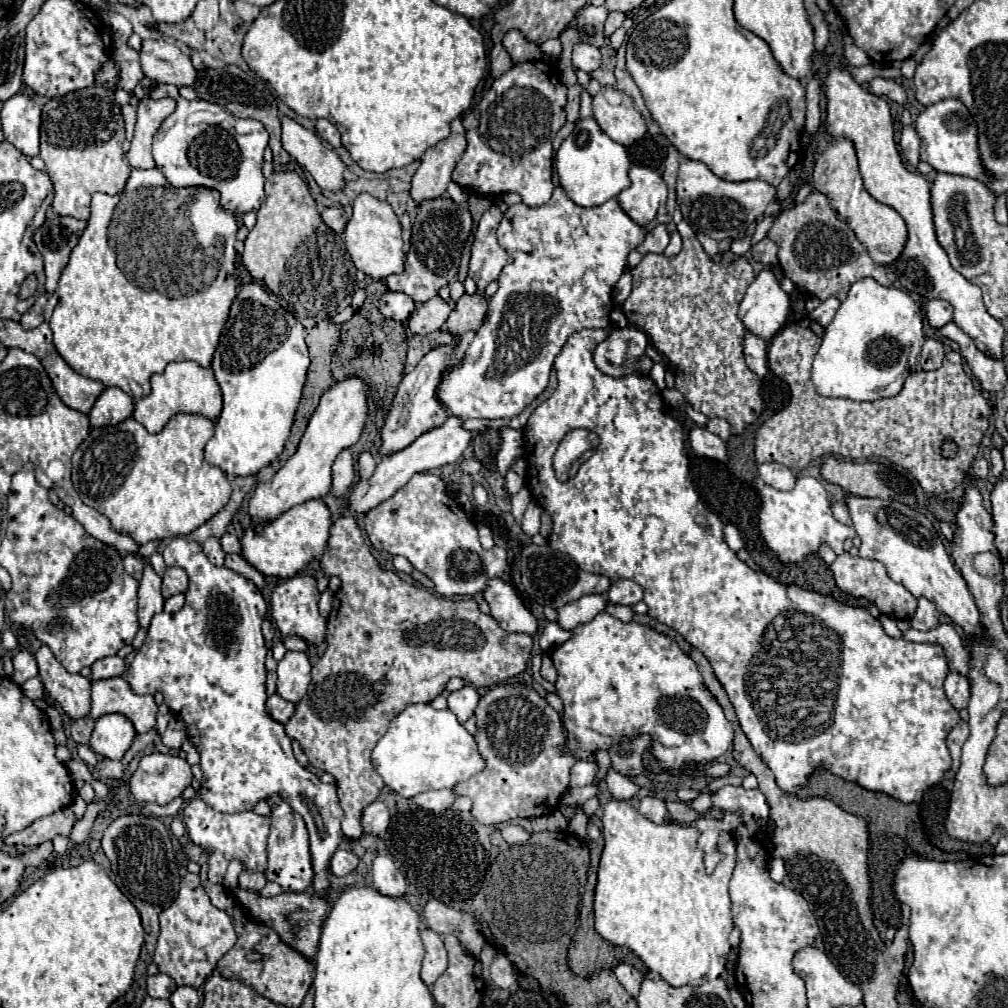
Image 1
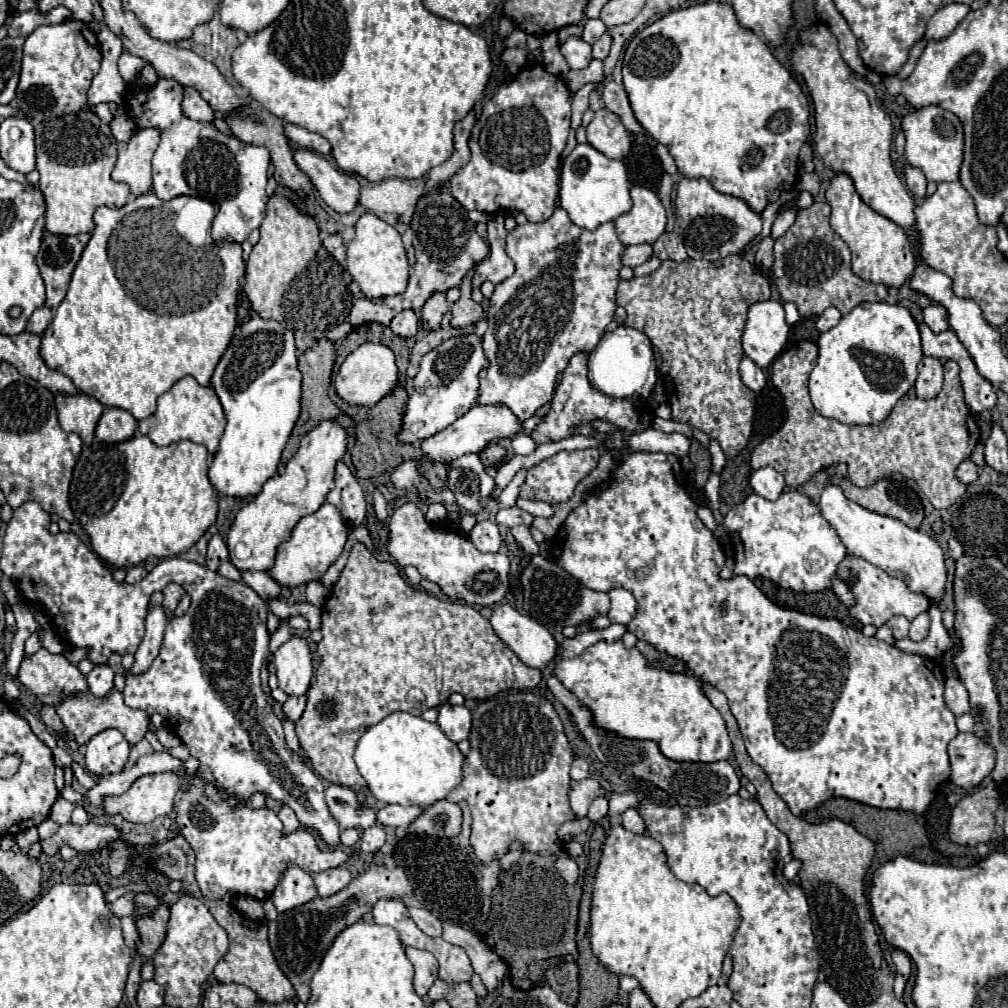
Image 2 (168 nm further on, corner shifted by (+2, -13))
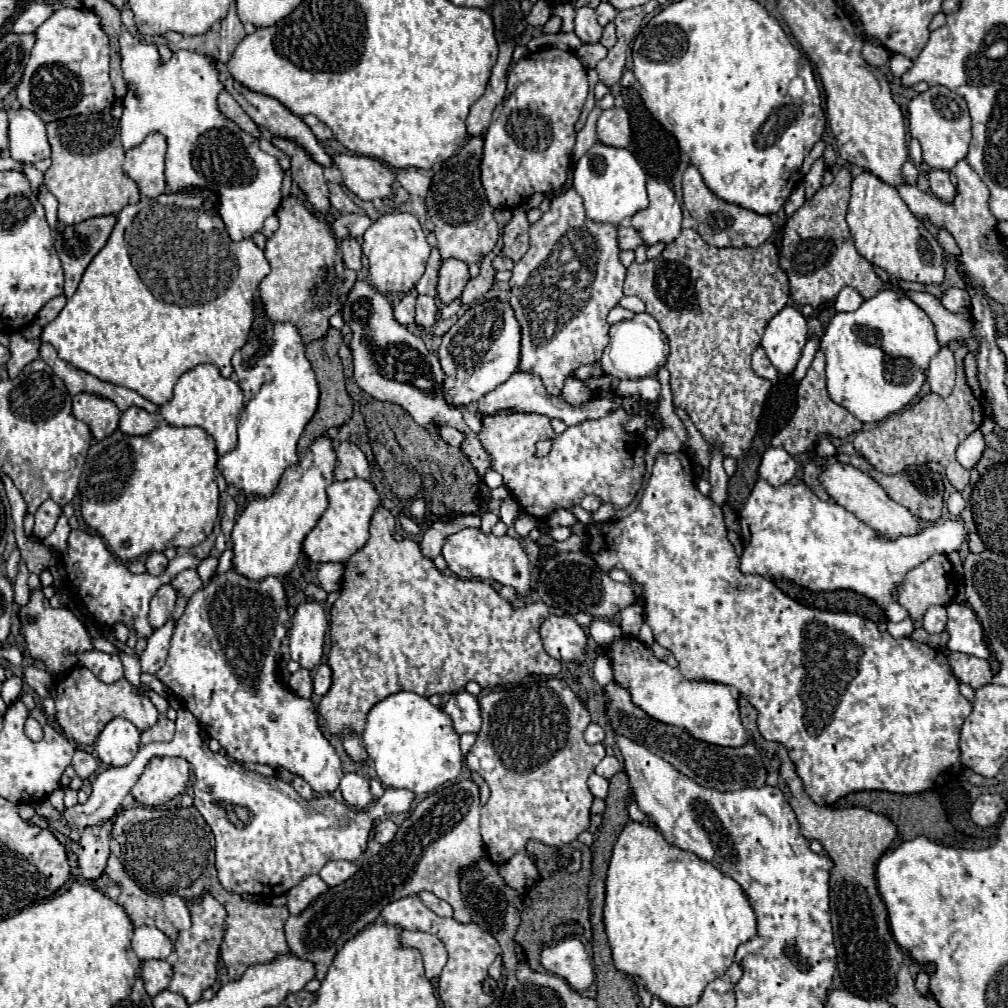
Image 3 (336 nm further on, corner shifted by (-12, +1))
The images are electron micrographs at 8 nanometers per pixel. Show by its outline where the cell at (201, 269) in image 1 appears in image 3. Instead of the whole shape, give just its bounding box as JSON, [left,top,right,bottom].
[42,188,270,406]

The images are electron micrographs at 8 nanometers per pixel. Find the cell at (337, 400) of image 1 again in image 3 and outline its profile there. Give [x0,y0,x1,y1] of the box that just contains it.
[234,436,336,580]

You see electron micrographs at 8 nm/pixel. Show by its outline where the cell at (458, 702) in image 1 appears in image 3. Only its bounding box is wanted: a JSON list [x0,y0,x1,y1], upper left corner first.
[442,690,480,734]

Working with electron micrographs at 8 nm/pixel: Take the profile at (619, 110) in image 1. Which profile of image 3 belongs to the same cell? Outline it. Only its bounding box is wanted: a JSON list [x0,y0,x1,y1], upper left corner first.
[596,106,632,148]

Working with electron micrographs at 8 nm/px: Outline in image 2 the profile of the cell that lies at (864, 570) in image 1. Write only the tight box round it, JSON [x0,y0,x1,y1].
[837,555,930,628]

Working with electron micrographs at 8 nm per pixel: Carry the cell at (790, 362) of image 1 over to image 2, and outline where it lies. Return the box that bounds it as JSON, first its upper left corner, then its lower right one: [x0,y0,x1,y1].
[752,342,978,510]

